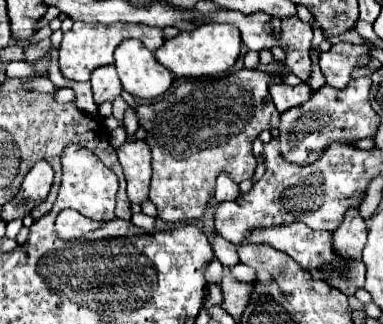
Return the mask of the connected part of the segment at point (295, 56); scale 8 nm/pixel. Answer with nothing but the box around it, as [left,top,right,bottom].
[282,16,312,82]

